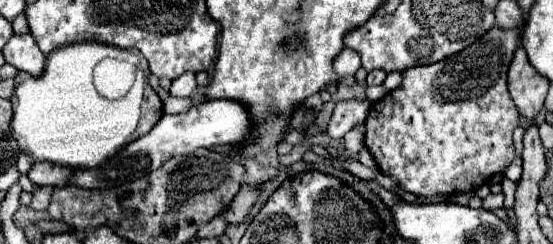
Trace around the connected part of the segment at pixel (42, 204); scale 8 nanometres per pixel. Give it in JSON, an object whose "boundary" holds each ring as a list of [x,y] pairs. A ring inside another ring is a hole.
{"boundary":[[[41,187],[39,191],[33,193],[33,203],[31,203],[31,207],[45,211],[45,209],[49,207],[49,199],[51,199],[51,187]]]}

